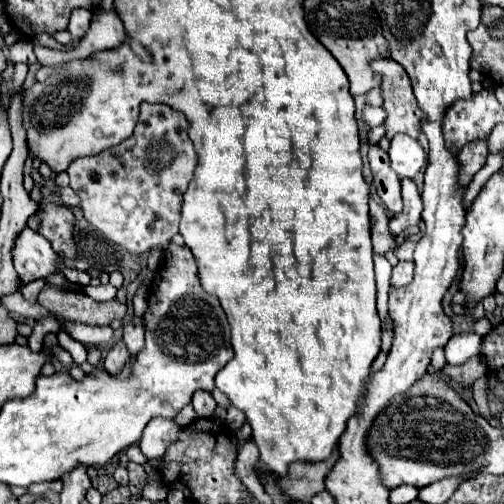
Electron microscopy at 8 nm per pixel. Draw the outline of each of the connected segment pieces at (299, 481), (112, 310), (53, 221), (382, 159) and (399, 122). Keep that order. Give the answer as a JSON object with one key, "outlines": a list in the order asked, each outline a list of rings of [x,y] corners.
{"outlines":[[[[335,450],[331,460],[325,460],[319,464],[291,464],[289,474],[285,478],[279,478],[279,486],[283,488],[283,494],[289,500],[309,502],[311,496],[315,496],[325,488],[323,480],[337,458],[339,458],[339,452]]],[[[47,286],[39,292],[39,304],[51,314],[59,314],[65,320],[83,322],[89,326],[109,326],[113,318],[125,316],[125,304],[117,300],[95,302],[83,292],[61,290],[57,286]]],[[[47,204],[43,210],[39,210],[41,216],[41,228],[39,234],[43,234],[57,254],[63,258],[75,258],[75,242],[73,242],[73,214],[63,204]]],[[[379,146],[369,148],[369,164],[373,172],[375,190],[383,202],[383,206],[391,214],[399,214],[403,210],[401,202],[401,180],[389,166],[389,156]]],[[[391,58],[371,60],[371,70],[381,74],[383,110],[387,112],[387,118],[383,122],[387,130],[385,136],[393,138],[395,134],[403,132],[417,138],[423,112],[415,108],[415,96],[409,84],[409,76]]]]}

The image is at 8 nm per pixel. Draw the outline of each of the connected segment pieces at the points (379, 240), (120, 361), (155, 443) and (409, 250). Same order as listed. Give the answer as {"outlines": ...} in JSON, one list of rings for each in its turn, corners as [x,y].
{"outlines":[[[[371,194],[369,200],[369,208],[371,208],[371,216],[375,218],[375,226],[371,228],[371,240],[373,240],[373,252],[375,254],[385,254],[389,250],[395,248],[395,236],[391,232],[387,232],[387,214],[383,210],[383,206],[379,204],[379,200],[375,198],[375,194]]],[[[117,342],[117,344],[113,344],[113,348],[107,352],[107,356],[105,356],[105,360],[103,360],[103,368],[105,368],[109,374],[117,376],[117,374],[125,368],[127,362],[129,362],[129,352],[127,352],[127,348],[125,348],[123,342]]],[[[153,418],[139,440],[139,448],[147,458],[159,458],[179,438],[183,426],[171,418]]],[[[419,232],[419,234],[413,234],[405,244],[401,244],[401,246],[395,250],[395,256],[397,256],[399,260],[413,260],[413,250],[415,250],[415,244],[419,242],[421,236],[423,236],[421,232]]]]}

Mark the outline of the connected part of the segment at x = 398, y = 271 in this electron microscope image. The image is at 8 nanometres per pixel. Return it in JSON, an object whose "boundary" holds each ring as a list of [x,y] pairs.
{"boundary":[[[399,262],[393,268],[391,284],[393,286],[407,286],[413,280],[413,270],[415,270],[415,264],[413,262]]]}

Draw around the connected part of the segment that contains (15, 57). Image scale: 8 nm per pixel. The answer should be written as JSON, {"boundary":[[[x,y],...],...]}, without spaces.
{"boundary":[[[27,38],[11,44],[7,48],[7,52],[9,52],[11,62],[25,62],[25,64],[35,64],[37,62],[37,58],[33,54],[33,42],[27,40]]]}

